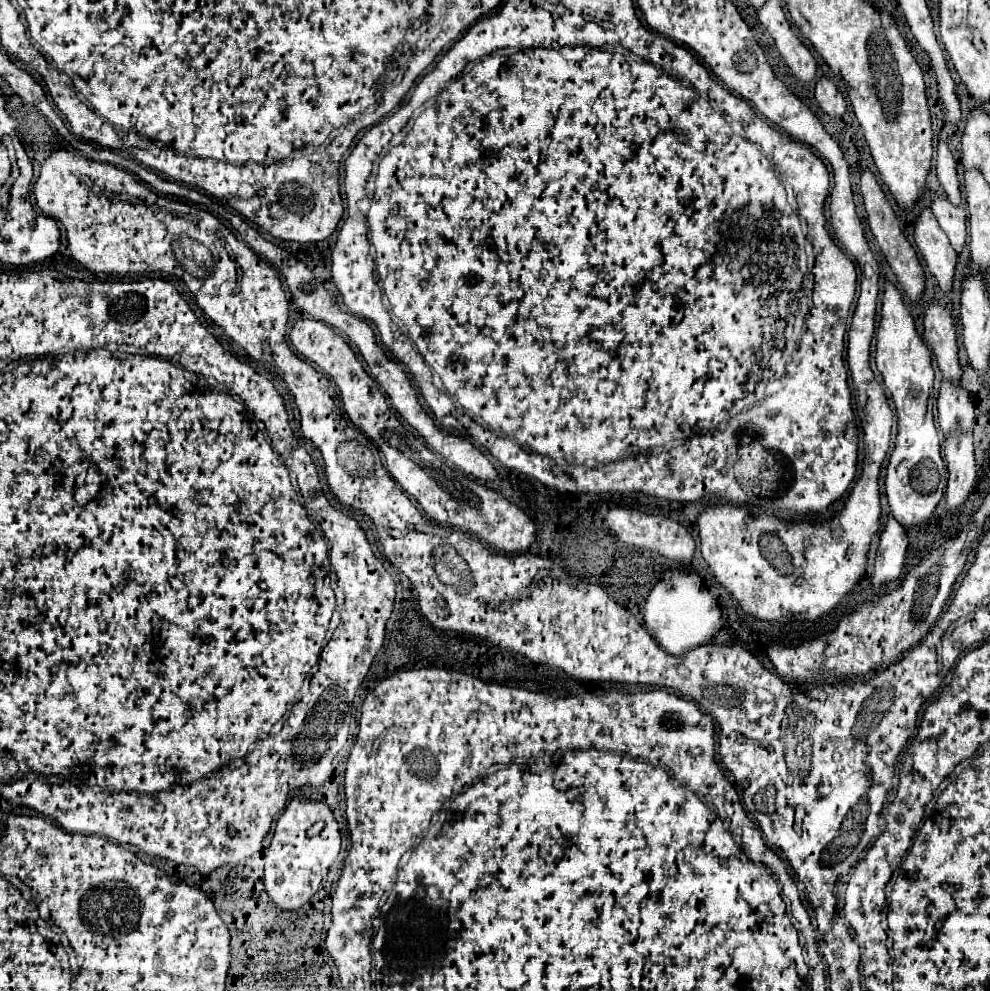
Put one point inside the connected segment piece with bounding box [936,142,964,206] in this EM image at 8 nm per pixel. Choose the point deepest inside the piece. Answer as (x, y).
(945, 164)

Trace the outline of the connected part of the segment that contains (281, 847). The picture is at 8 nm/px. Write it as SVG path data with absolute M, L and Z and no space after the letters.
M294 798L276 822L276 830L264 856L264 888L270 900L286 912L298 910L318 892L322 874L340 852L340 830L328 804Z

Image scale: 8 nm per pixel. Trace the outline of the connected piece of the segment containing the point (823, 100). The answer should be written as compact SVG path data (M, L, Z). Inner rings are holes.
M820 78L816 82L816 102L820 108L830 116L844 116L846 112L846 100L842 92L836 88L836 84L828 78Z

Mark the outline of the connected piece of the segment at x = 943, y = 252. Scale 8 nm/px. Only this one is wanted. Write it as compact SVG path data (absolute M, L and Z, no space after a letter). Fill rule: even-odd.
M930 208L922 210L916 222L914 240L916 240L920 254L926 260L928 270L938 280L940 290L944 292L944 296L950 296L954 274L956 274L956 264L958 264L958 254L954 252L948 238L940 230Z

